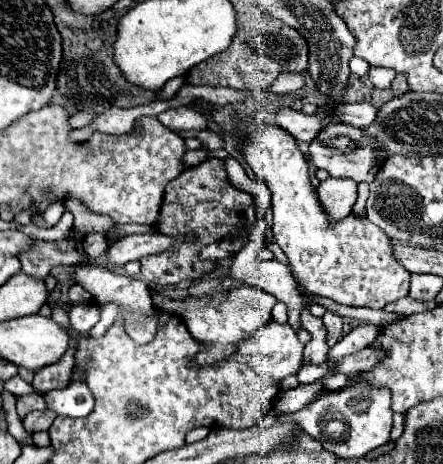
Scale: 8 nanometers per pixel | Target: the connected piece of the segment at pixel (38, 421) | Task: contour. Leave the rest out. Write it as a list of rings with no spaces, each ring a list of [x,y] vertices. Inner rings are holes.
[[[43,410],[43,412],[31,412],[27,416],[23,416],[23,426],[27,432],[39,432],[39,430],[47,430],[51,424],[53,424],[55,418],[51,418],[51,412],[49,410]]]

